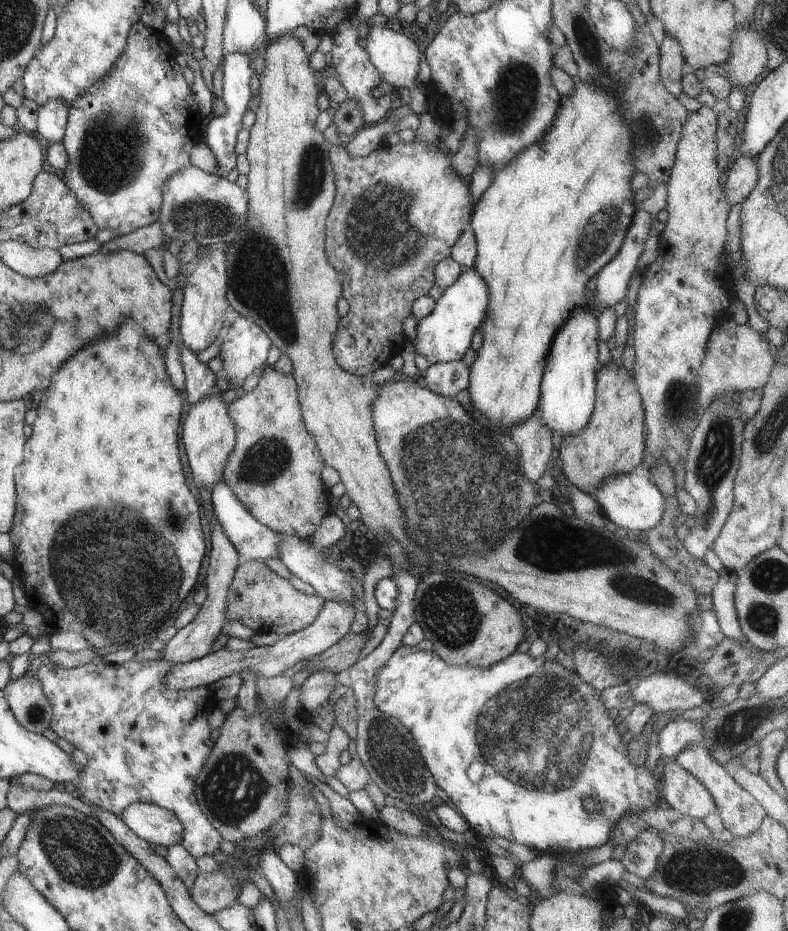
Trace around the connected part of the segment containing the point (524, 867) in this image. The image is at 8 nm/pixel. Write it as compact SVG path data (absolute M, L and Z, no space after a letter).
M540 854L536 860L525 862L518 869L519 875L523 875L526 883L536 892L547 898L553 893L552 884L553 872L556 868L556 857L552 854Z

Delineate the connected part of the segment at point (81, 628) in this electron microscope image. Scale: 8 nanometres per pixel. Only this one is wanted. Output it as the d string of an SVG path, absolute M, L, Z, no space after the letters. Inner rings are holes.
M124 318L120 322L120 328L114 336L102 340L102 342L96 342L96 344L90 344L88 348L80 350L78 356L72 356L70 360L66 360L52 376L52 382L48 385L41 396L41 401L37 408L37 418L33 424L33 433L28 438L28 460L24 460L24 464L20 465L20 472L15 472L15 487L16 492L20 492L20 500L16 501L16 514L14 522L12 523L11 531L9 532L10 538L12 538L12 544L16 548L16 558L13 564L15 574L18 576L18 580L24 584L24 592L26 592L26 598L30 600L31 608L37 610L42 614L46 624L50 624L58 631L72 631L78 632L91 644L94 649L104 648L104 646L110 646L110 644L126 644L126 642L132 642L140 636L146 636L154 630L160 630L164 626L166 620L170 620L176 610L180 607L180 604L184 602L184 598L190 594L196 580L198 578L198 572L202 568L202 561L206 556L206 540L204 540L204 530L202 530L202 524L200 522L200 504L194 498L190 488L186 484L184 479L184 470L182 469L182 462L180 461L180 450L178 448L178 428L180 428L180 418L182 417L182 410L184 410L185 399L183 392L172 386L168 374L166 374L166 364L164 364L164 355L160 354L160 348L154 342L150 340L144 330L142 330L140 324L133 319Z

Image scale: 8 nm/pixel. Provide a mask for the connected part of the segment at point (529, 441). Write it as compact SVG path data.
M536 410L528 420L522 424L512 426L509 431L512 440L520 452L522 472L528 480L536 481L546 472L552 450L557 444L552 437L552 430L542 422L540 412Z

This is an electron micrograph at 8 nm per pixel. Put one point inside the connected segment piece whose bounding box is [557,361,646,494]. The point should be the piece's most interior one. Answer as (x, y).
(612, 443)

